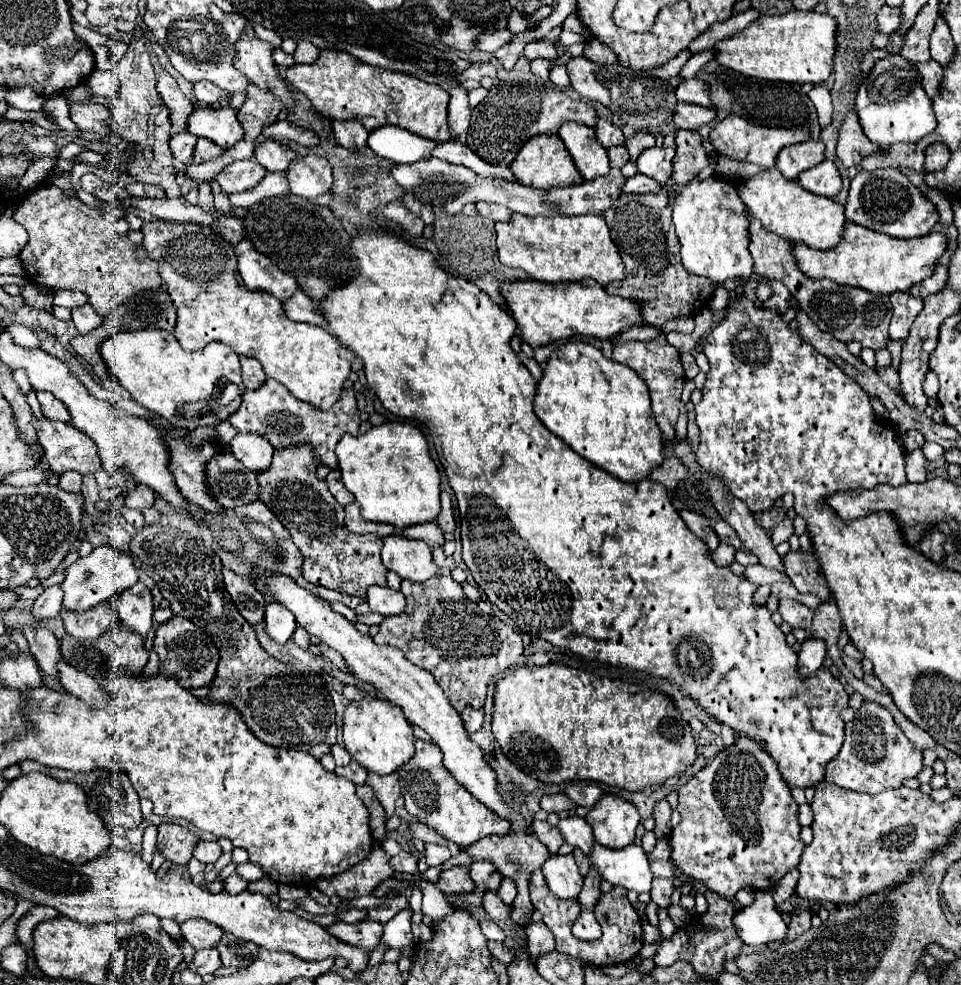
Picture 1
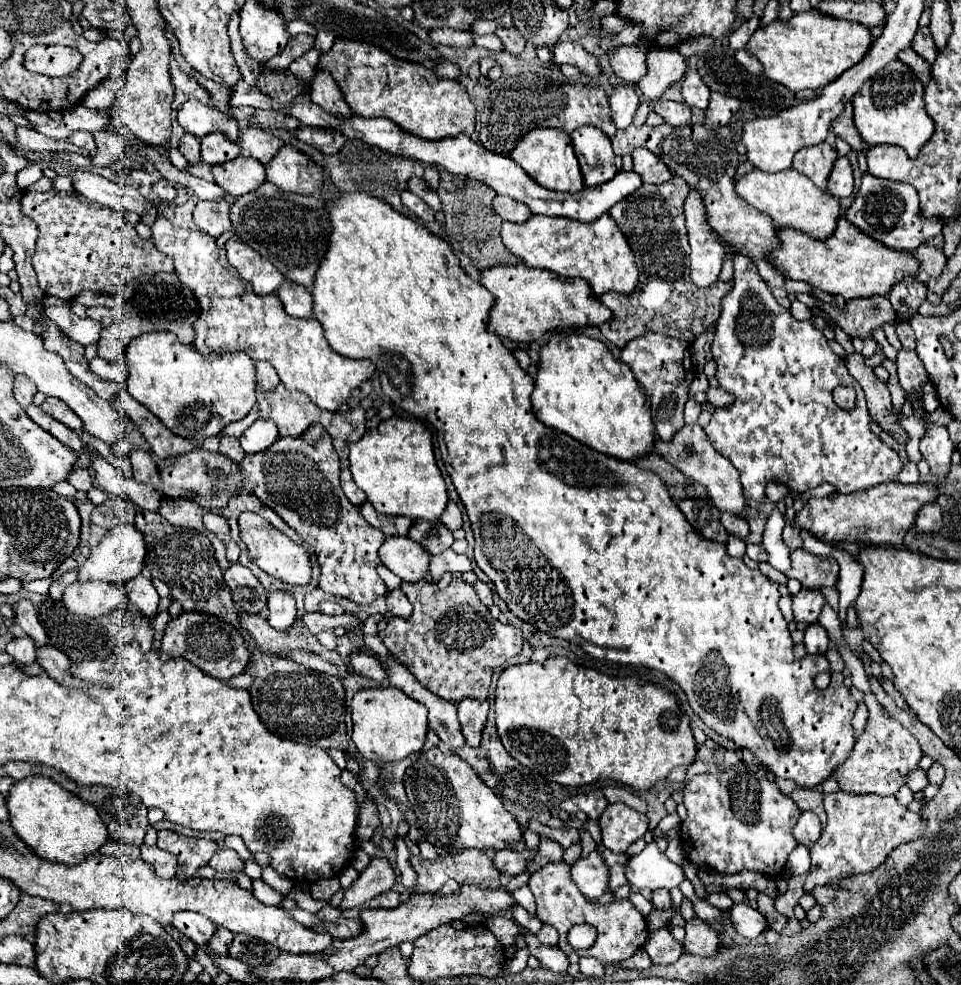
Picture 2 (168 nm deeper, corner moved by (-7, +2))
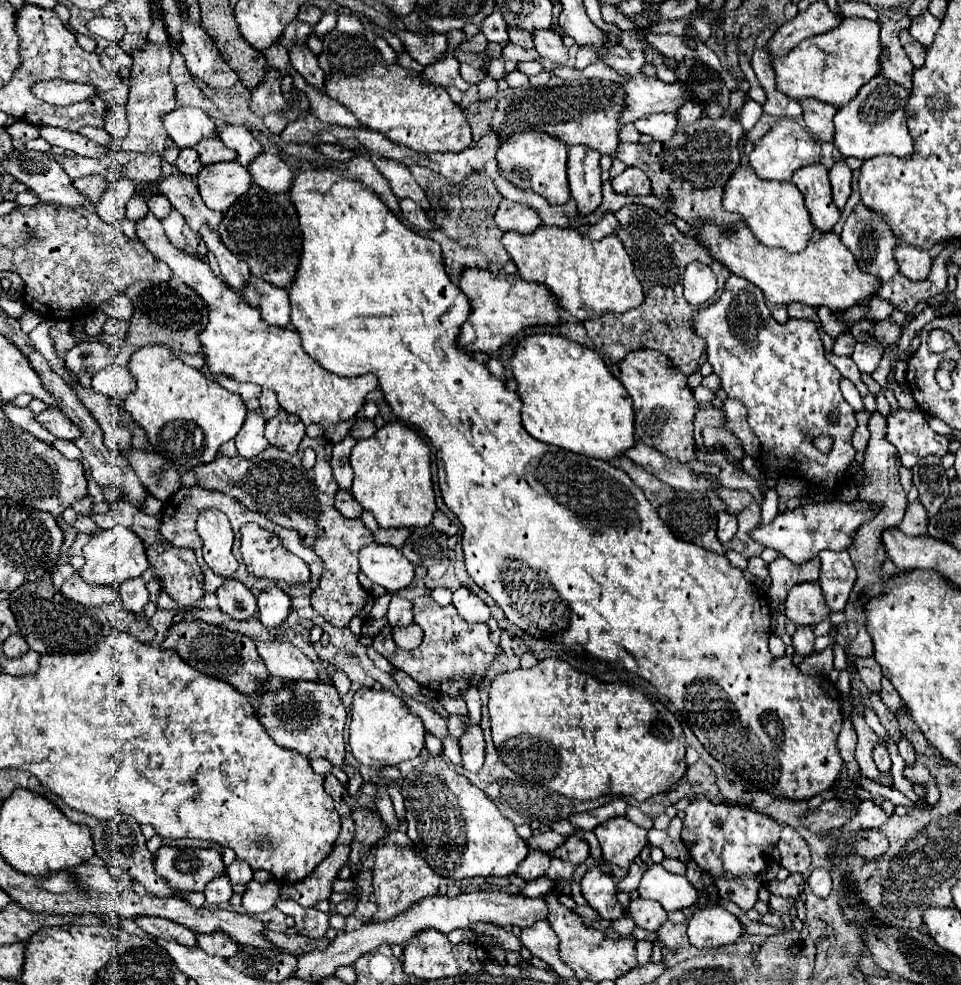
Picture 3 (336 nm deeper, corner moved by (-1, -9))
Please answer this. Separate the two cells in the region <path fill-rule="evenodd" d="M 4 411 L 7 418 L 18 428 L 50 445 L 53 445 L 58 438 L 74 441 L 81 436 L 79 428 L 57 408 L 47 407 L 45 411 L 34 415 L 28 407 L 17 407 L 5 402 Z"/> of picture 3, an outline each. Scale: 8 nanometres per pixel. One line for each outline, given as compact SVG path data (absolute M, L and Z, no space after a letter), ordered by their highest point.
M9 402L4 403L4 411L7 418L17 425L18 428L31 433L35 438L53 445L55 438L53 434L50 434L41 423L36 420L36 415L28 407L17 407Z
M47 407L45 411L36 414L36 420L55 438L74 441L81 436L79 428L60 409Z

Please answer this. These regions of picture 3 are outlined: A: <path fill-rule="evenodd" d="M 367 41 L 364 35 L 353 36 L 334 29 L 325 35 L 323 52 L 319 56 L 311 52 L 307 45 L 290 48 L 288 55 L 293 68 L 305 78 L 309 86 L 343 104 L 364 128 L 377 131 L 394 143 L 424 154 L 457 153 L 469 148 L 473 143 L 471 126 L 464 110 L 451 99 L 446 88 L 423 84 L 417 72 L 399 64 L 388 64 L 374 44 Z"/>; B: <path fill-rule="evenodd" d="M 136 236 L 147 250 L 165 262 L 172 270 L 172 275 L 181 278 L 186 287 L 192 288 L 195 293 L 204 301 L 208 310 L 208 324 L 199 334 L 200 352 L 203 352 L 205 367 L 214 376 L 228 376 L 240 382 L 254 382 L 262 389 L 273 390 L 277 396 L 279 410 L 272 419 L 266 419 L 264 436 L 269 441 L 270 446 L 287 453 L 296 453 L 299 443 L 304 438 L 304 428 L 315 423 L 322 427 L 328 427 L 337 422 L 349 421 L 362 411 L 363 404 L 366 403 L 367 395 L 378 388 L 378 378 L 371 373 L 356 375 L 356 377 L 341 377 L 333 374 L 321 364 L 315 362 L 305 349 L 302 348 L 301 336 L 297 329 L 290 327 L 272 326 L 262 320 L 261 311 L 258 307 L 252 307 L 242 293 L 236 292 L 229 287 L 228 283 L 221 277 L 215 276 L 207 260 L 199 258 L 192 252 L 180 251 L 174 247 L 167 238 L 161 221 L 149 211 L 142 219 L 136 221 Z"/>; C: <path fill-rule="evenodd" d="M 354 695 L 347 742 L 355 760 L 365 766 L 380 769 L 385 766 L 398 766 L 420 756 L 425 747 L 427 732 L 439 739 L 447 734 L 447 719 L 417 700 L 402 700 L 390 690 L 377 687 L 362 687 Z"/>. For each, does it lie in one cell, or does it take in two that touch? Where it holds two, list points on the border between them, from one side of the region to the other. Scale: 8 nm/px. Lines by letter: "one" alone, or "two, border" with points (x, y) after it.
A: two, border (318, 56), (317, 62), (324, 74), (325, 93)
B: two, border (280, 408), (282, 407), (295, 415), (304, 427)
C: two, border (403, 700), (407, 708), (420, 719), (427, 731)

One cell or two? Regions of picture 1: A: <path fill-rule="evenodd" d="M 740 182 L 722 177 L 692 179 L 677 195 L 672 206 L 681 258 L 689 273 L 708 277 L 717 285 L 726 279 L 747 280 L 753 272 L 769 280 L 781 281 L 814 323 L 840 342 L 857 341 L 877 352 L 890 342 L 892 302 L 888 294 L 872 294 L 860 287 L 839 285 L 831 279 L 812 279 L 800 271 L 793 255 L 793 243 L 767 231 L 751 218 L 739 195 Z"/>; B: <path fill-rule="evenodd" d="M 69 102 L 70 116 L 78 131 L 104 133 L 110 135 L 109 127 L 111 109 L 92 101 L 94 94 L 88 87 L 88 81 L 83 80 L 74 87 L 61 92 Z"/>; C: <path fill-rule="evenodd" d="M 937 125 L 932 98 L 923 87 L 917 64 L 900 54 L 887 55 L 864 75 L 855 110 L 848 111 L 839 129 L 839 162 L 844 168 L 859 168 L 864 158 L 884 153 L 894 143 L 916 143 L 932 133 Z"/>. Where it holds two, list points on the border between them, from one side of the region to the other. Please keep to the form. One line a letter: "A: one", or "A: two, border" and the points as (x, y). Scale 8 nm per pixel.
A: two, border (750, 217), (748, 224), (748, 250), (752, 258), (753, 271)
B: one
C: two, border (855, 109), (863, 132), (884, 149)

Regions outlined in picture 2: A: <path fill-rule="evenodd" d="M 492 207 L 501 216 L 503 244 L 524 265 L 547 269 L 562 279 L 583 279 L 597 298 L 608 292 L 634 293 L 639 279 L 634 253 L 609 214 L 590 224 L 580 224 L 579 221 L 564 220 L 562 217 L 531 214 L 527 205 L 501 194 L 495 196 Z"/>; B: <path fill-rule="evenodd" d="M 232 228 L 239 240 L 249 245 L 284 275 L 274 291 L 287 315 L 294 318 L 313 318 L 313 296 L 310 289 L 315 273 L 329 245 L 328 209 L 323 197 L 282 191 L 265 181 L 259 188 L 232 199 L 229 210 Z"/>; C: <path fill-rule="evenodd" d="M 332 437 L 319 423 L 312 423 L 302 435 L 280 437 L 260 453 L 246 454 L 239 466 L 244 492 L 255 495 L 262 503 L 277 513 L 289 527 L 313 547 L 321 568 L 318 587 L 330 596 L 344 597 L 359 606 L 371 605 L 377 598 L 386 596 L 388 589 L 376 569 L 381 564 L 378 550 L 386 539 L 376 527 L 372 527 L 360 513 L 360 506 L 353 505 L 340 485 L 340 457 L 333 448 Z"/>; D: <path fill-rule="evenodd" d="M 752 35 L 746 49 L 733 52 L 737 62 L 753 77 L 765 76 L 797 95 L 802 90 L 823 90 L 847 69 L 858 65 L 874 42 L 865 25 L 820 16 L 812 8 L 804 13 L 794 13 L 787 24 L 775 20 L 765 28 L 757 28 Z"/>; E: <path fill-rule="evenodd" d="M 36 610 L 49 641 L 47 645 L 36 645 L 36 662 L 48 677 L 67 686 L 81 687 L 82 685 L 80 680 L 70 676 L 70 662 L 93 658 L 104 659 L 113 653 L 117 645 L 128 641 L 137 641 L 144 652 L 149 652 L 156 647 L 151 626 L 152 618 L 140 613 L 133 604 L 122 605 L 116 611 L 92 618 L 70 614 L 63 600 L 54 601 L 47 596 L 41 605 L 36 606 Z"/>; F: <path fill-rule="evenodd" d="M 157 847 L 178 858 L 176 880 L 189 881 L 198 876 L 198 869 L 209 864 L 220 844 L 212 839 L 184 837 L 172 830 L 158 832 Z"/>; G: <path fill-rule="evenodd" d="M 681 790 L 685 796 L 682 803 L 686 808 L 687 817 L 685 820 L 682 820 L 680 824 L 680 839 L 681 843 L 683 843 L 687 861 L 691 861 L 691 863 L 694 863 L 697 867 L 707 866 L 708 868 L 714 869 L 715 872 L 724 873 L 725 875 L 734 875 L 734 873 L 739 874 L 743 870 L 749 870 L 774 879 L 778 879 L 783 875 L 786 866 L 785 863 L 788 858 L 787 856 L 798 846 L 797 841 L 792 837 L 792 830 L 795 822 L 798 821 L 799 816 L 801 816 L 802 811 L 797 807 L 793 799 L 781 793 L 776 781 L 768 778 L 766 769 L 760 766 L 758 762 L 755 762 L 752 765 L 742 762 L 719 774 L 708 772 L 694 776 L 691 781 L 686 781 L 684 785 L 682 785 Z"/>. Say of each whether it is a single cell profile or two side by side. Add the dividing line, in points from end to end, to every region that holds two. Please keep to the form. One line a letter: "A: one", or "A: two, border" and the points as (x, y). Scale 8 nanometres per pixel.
A: two, border (532, 214), (522, 222), (502, 222)
B: two, border (284, 278), (302, 284), (309, 290)
C: one
D: two, border (745, 49), (758, 60), (764, 75)
E: two, border (47, 644), (57, 648), (70, 661)
F: one
G: one

